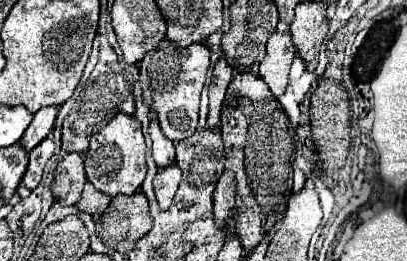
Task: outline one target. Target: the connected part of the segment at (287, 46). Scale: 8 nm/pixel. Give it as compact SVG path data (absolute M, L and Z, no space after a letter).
M271 33L267 41L267 55L259 65L259 77L267 83L269 91L277 99L277 71L289 69L289 55L295 53L289 33Z

